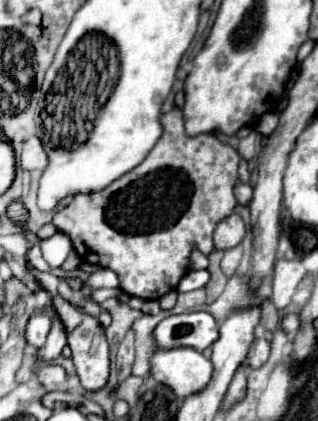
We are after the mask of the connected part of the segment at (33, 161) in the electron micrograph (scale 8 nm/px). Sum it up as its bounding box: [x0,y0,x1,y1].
[21,136,49,170]

